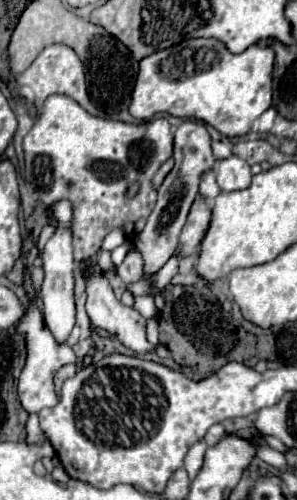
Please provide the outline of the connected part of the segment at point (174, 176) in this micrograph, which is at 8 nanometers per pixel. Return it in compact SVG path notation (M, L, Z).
M186 120L174 132L174 168L164 178L162 186L158 188L158 202L144 226L144 230L132 240L138 252L144 258L144 272L146 276L156 274L168 258L178 248L178 236L186 222L186 216L192 208L194 198L198 196L198 182L204 172L210 172L216 164L216 158L210 148L210 134L202 122Z

